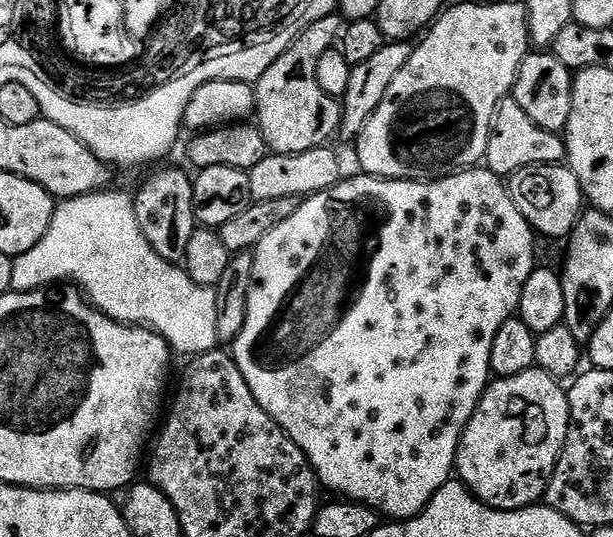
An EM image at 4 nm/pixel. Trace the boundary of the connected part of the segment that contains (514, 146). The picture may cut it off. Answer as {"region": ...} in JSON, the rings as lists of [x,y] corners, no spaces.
{"region":[[[511,95],[498,103],[487,135],[484,168],[502,179],[508,179],[515,171],[526,169],[529,165],[556,165],[565,160],[565,142],[558,134],[536,125]]]}

